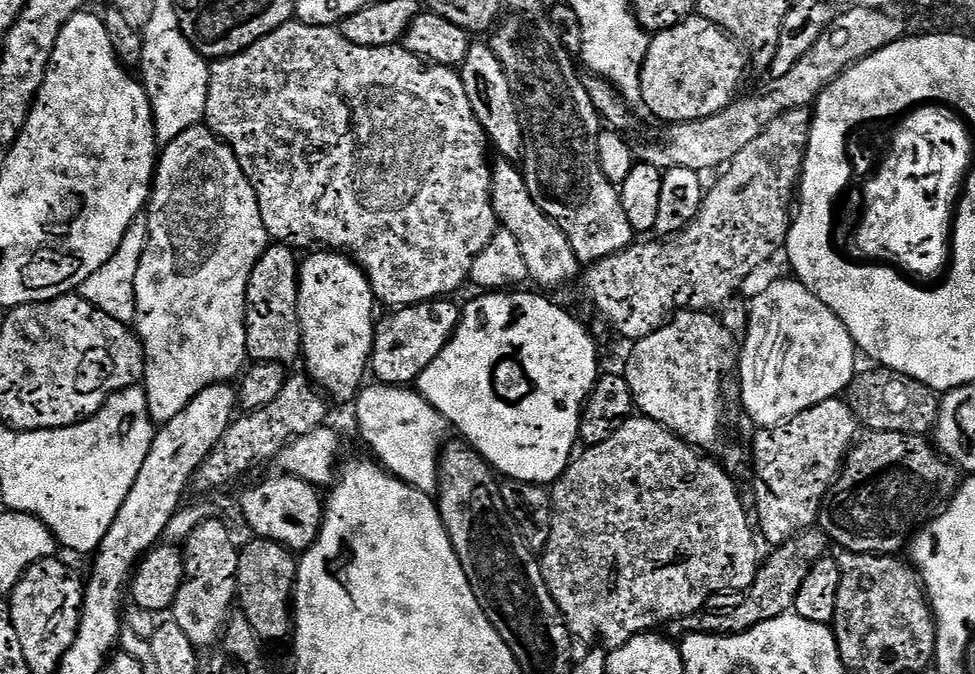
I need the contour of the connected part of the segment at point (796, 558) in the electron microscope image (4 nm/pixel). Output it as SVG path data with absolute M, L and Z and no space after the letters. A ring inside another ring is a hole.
M816 526L798 533L785 544L775 545L769 556L767 553L756 574L756 580L738 606L723 612L704 610L694 616L683 616L667 625L667 635L672 638L683 638L694 632L703 632L705 636L737 636L762 622L770 622L770 618L789 615L798 598L798 590L802 590L802 582L806 582L806 574L810 574L810 570L819 560L825 559L827 552L824 551L827 548L830 548L830 541Z

